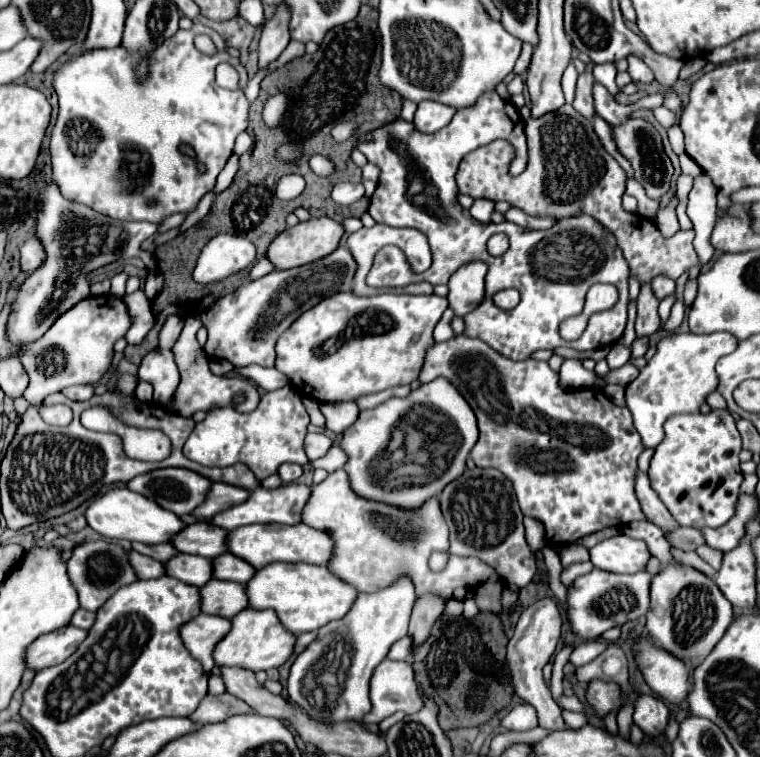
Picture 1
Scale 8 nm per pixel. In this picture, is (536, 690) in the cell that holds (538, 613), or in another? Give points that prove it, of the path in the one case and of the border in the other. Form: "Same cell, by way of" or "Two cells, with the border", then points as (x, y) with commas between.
Same cell, by way of (531, 681)

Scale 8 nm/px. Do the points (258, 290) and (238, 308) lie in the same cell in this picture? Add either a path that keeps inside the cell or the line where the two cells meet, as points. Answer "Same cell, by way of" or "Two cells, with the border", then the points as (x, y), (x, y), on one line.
Same cell, by way of (246, 296)

